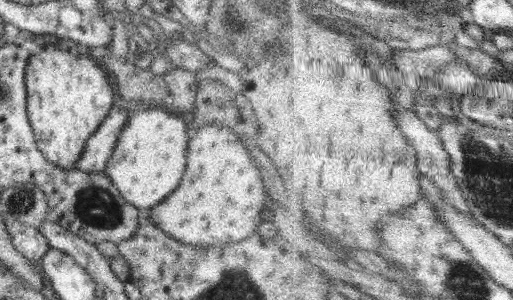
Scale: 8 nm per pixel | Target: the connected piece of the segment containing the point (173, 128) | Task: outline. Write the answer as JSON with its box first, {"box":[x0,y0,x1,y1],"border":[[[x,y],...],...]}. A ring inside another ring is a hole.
{"box":[103,106,189,209],"border":[[[131,106],[127,122],[122,126],[121,134],[117,138],[115,150],[111,153],[103,171],[122,197],[135,208],[151,209],[179,186],[186,169],[187,144],[189,144],[187,130],[187,124],[179,114],[167,113],[159,106],[151,106],[141,111],[136,111]]]}

